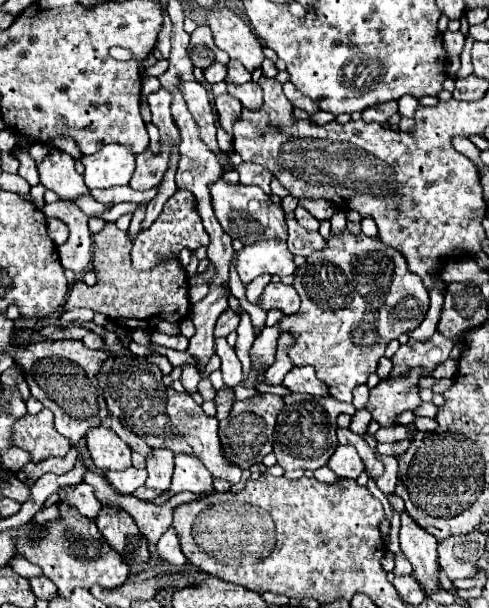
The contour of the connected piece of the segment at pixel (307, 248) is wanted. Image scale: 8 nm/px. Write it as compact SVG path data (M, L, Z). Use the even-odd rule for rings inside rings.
M289 212L285 216L287 222L287 230L289 230L289 238L287 238L287 246L295 256L309 256L315 250L321 250L325 246L325 238L321 238L319 232L309 232L305 230L297 220L295 214Z

